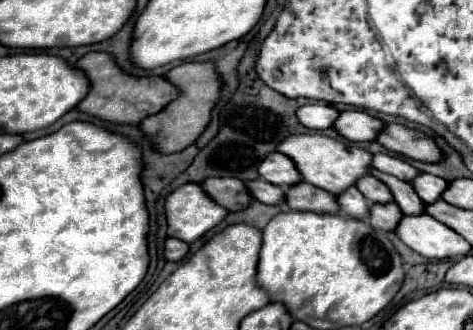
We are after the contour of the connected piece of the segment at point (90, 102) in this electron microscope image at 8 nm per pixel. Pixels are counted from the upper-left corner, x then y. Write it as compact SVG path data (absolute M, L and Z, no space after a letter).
M88 52L84 58L76 62L76 66L88 76L90 92L78 104L82 112L100 116L108 122L120 124L138 124L146 116L158 114L174 96L178 96L178 88L174 88L164 76L132 76L118 68L116 60L108 52Z

